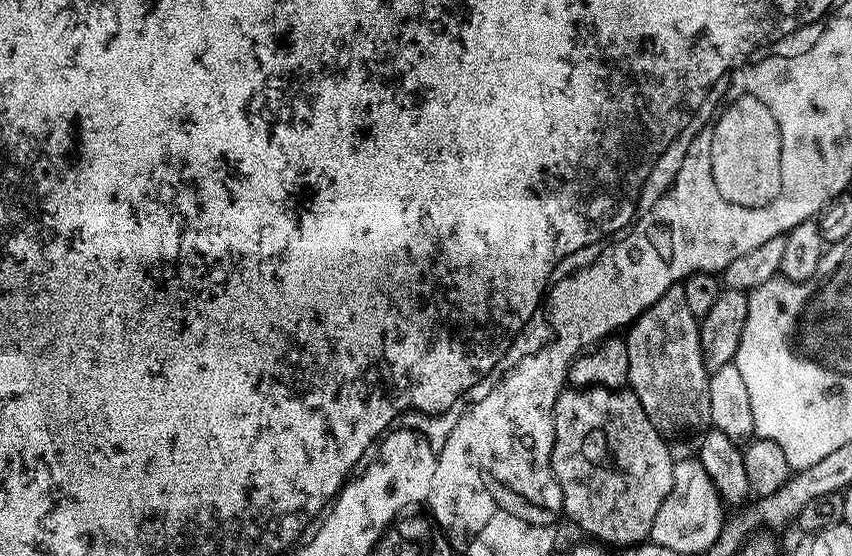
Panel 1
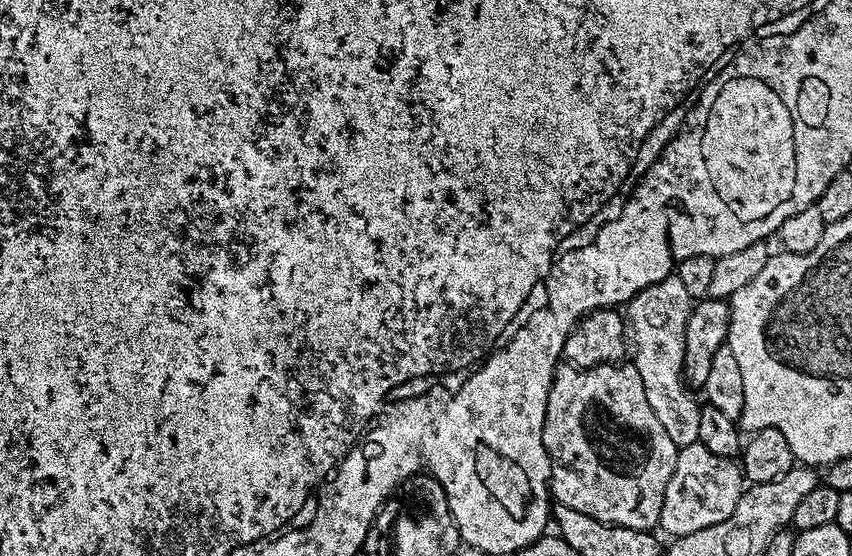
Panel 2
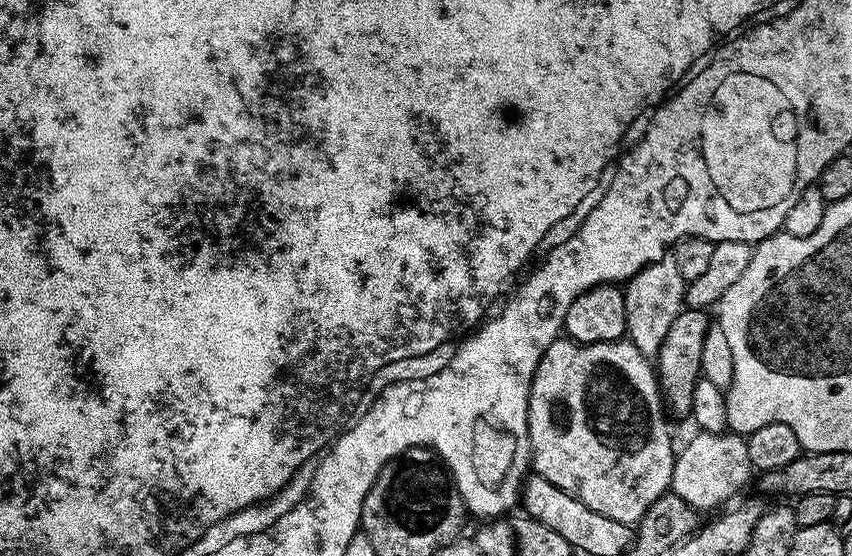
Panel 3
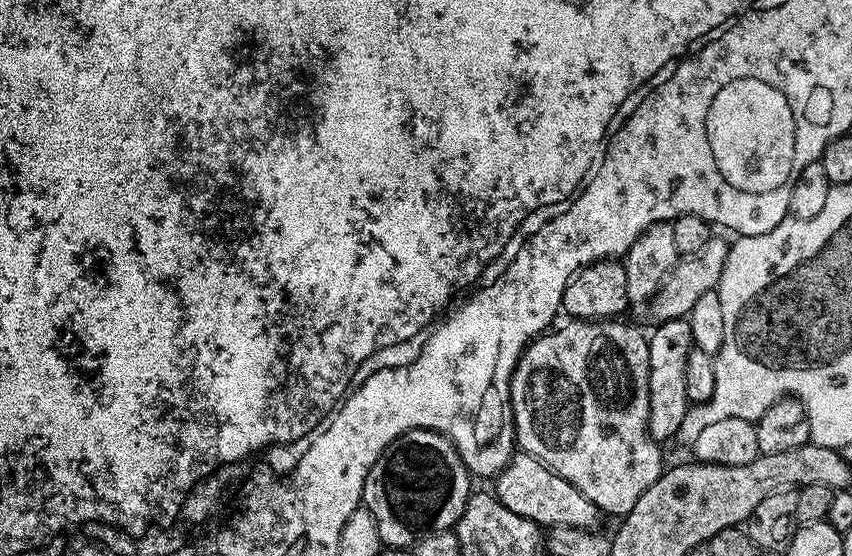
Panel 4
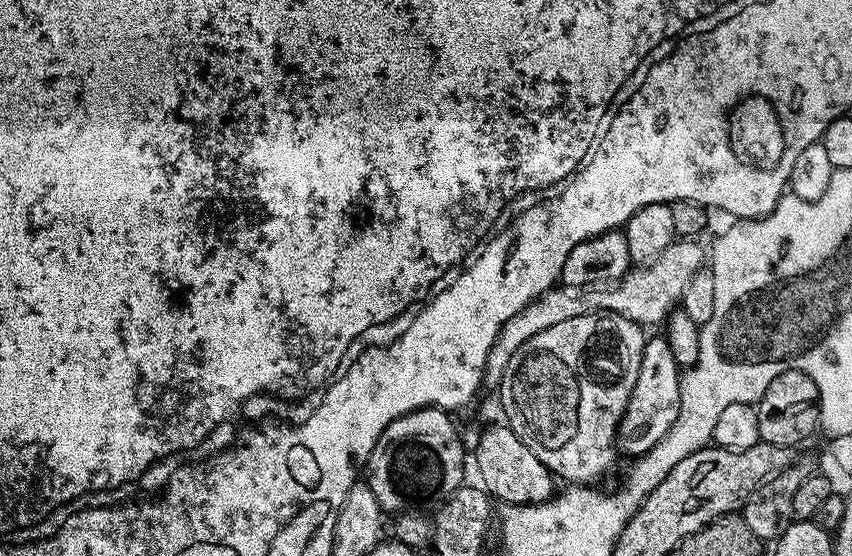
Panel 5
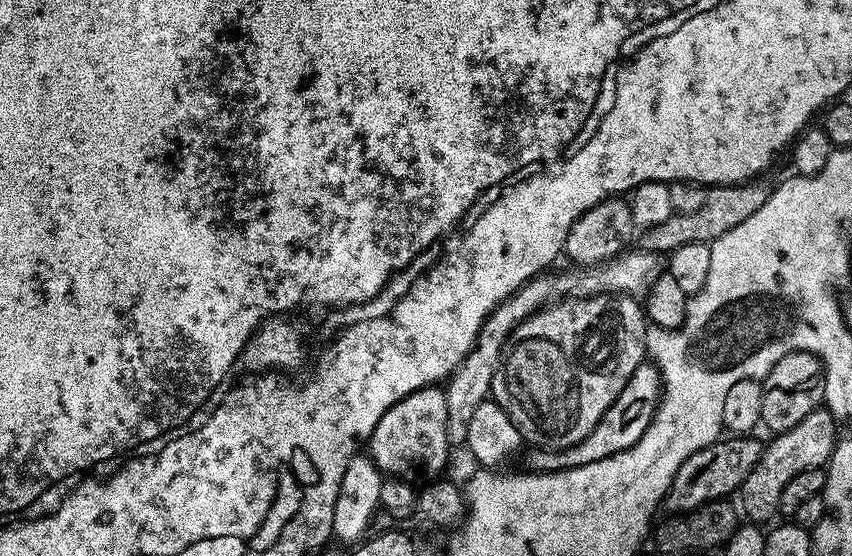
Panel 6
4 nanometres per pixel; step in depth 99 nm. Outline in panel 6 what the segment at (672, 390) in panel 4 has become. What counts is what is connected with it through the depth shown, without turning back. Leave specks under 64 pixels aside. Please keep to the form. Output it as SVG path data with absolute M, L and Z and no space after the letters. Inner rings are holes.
M651 362L639 364L634 374L630 374L630 382L622 386L622 394L614 398L610 410L602 414L598 426L594 426L594 430L590 430L590 434L582 438L582 442L569 448L555 450L533 447L532 453L528 456L527 467L532 472L560 472L563 468L586 466L586 462L598 462L598 458L620 455L622 450L634 446L634 442L638 442L638 438L642 438L642 434L646 434L646 430L652 425L656 407L660 405L661 391L660 371L656 369L656 365Z

